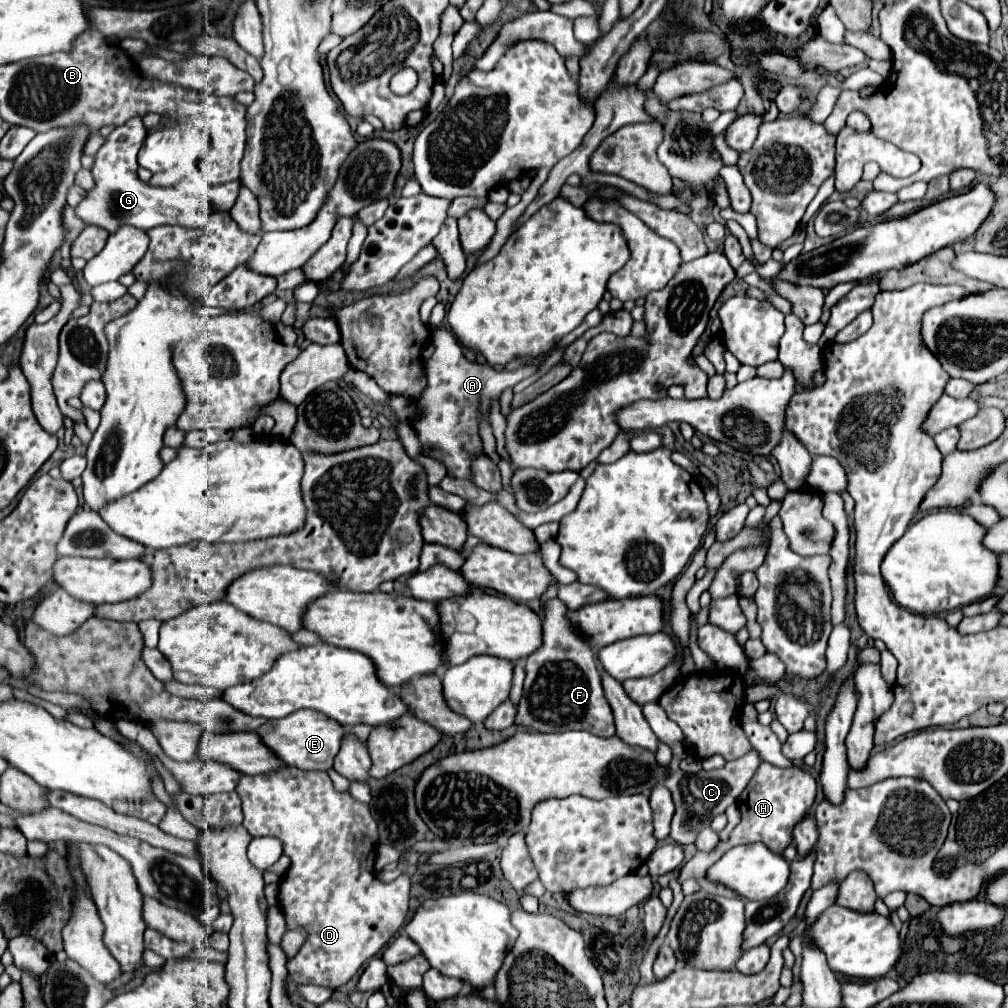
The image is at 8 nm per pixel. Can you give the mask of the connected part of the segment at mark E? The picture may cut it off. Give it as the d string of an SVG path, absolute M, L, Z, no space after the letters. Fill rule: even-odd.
M295 711L283 719L269 719L255 731L261 741L271 749L271 753L285 761L291 767L305 769L305 771L327 771L333 767L333 759L341 747L341 739L347 733L345 727L341 727L335 721L329 721L323 713L317 711Z

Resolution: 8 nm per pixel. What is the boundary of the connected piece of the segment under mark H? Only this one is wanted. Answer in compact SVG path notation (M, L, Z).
M761 763L757 773L753 775L751 783L745 787L743 795L737 799L737 807L741 811L739 825L729 833L729 839L727 841L719 841L719 845L713 851L709 851L709 853L697 851L691 857L691 861L687 861L681 867L679 881L685 881L689 877L705 877L707 867L711 867L727 849L731 849L735 845L761 841L775 853L777 853L777 847L785 849L791 843L791 833L793 833L795 823L799 823L803 819L803 815L811 809L811 805L815 801L815 793L817 793L815 779L807 771L797 769L797 767L779 769L775 765Z

